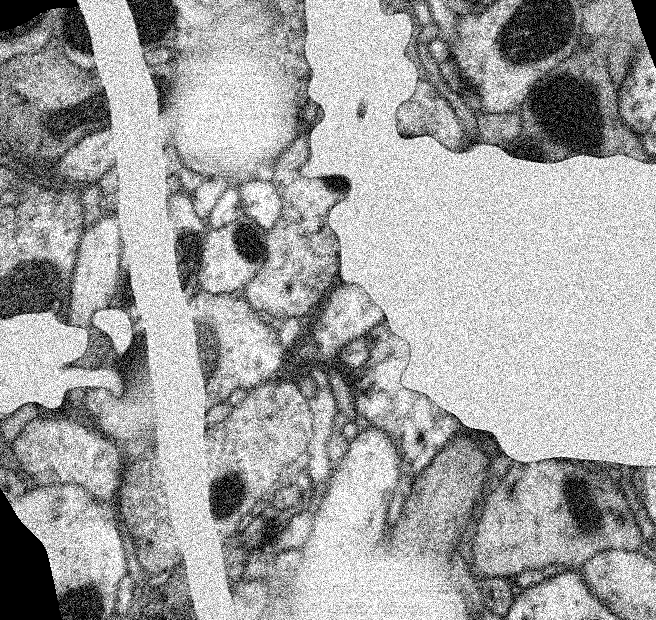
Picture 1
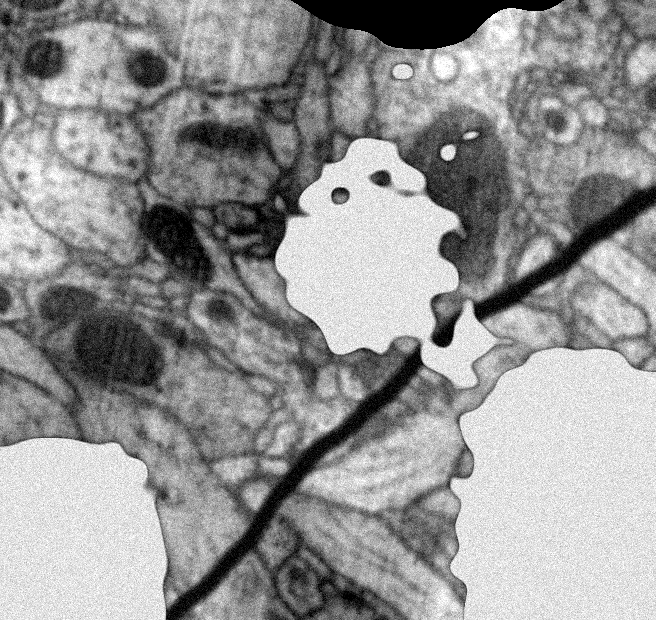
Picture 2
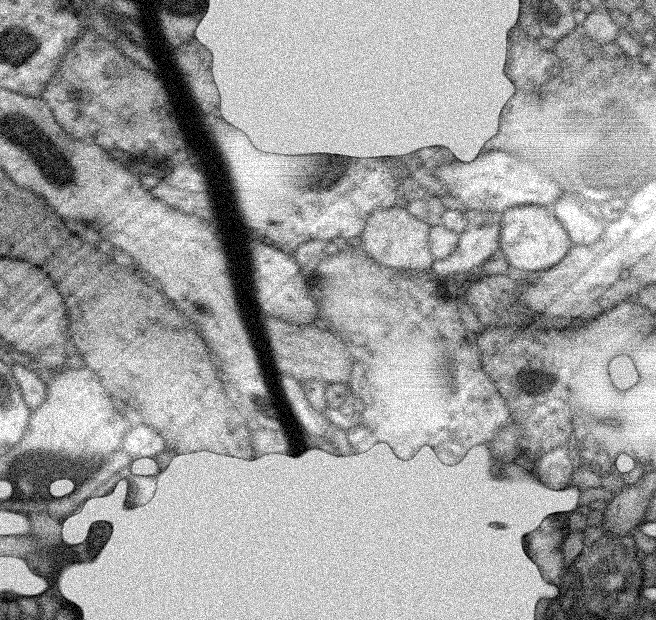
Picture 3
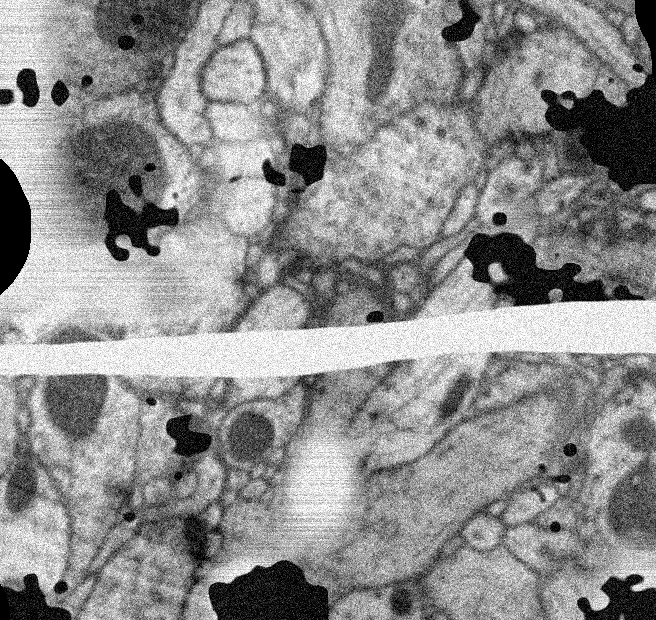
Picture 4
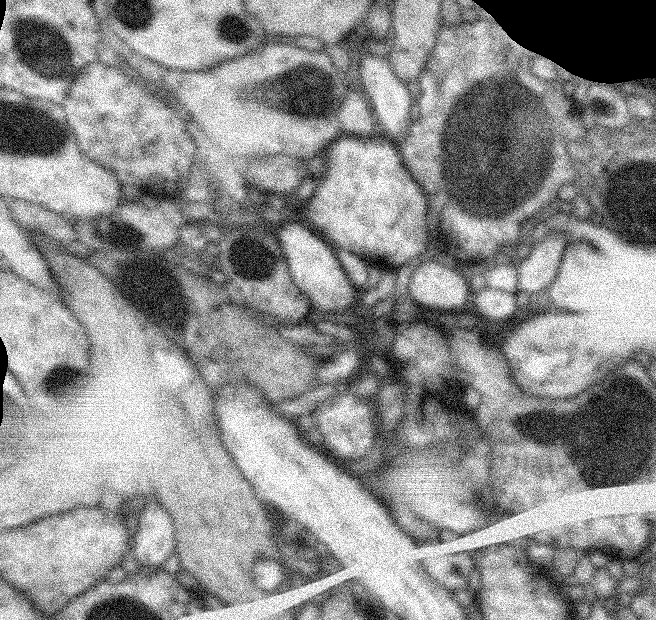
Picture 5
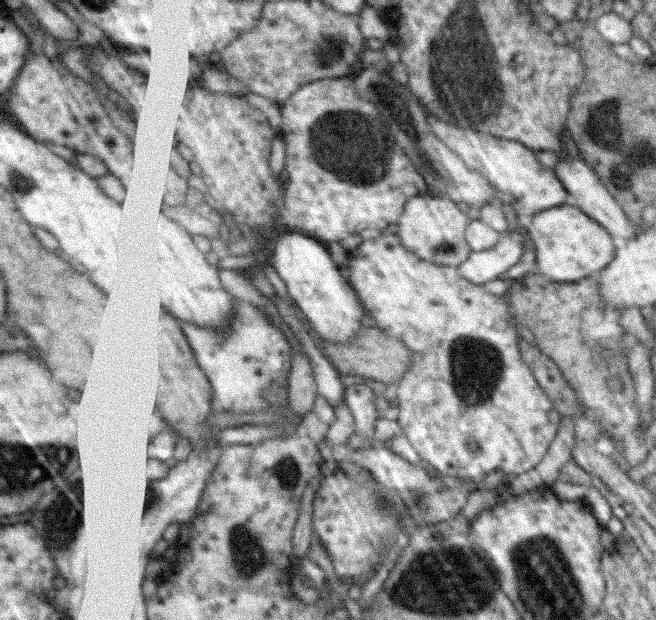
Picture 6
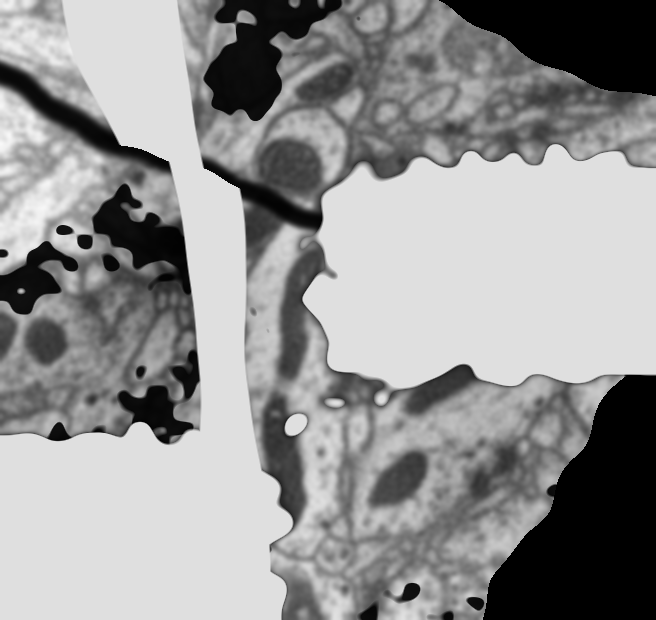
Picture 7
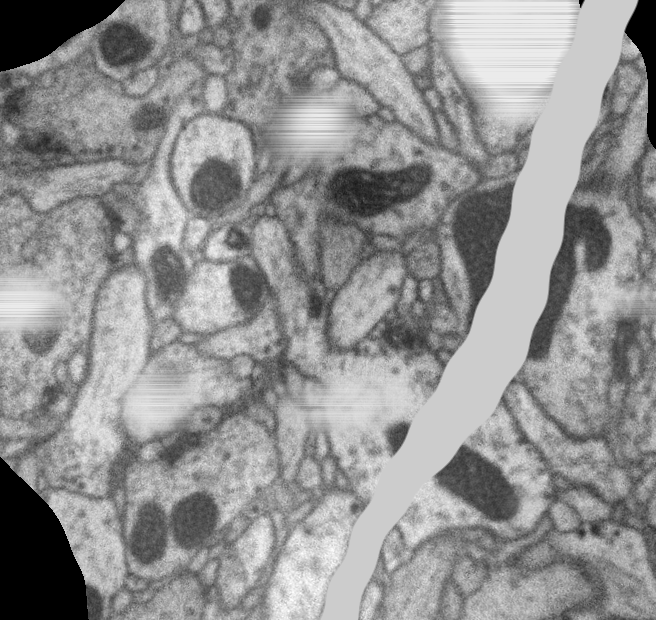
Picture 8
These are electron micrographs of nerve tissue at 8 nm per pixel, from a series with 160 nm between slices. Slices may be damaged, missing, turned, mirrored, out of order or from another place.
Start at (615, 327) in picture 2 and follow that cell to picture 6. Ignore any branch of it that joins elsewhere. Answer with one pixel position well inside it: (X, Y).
(585, 187)

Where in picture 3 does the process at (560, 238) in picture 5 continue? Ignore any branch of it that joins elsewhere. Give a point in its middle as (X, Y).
(475, 244)

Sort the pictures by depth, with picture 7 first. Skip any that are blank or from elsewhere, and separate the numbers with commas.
7, 8, 1, 6, 3, 4, 5, 2

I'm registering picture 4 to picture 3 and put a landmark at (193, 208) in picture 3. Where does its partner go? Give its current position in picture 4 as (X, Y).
(249, 506)

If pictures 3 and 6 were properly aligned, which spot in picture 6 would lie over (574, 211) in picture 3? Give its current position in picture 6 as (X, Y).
(614, 212)

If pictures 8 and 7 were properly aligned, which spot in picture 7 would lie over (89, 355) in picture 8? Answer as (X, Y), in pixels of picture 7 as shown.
(41, 163)

